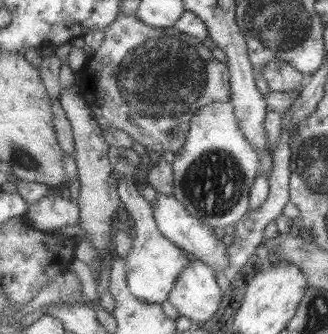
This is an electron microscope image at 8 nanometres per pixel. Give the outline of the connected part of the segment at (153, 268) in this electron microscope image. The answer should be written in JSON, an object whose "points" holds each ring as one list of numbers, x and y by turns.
{"points":[[111,145,109,157,113,167,121,175,119,181,120,199,126,212,135,222,132,231,132,247,129,249,129,253,123,257,125,259,125,269,128,271,128,286,143,301,165,303,169,300,170,293,176,286,177,280,181,278,185,268,191,264,191,260,185,255,183,248,172,243,161,232,159,225,157,225,155,209,137,189,135,173,137,173,137,165,141,163,141,154,131,149,121,149,116,145]]}

